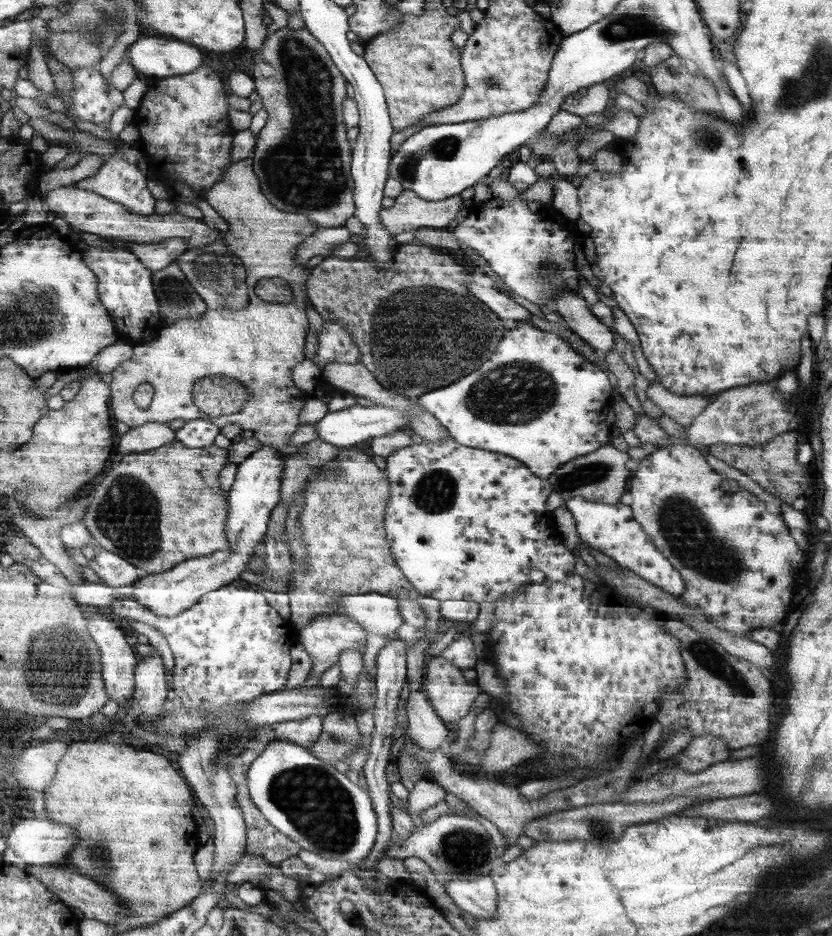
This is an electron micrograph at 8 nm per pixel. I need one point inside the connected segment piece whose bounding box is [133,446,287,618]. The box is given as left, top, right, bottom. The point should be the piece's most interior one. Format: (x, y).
(258, 490)

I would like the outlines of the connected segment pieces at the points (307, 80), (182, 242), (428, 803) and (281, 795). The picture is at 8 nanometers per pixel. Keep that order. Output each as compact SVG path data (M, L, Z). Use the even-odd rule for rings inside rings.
M273 28L261 50L253 54L253 80L257 94L265 104L269 120L259 132L259 144L255 150L255 172L261 178L263 194L271 204L283 212L305 214L323 228L345 228L347 220L357 214L355 206L355 176L353 176L353 144L349 130L343 122L343 100L347 100L349 82L335 66L327 46L315 38L307 28Z
M171 238L161 244L129 244L129 250L135 252L135 256L139 256L139 260L147 264L147 268L159 272L175 264L181 254L189 252L189 244L185 238Z
M429 778L417 782L417 786L411 790L409 808L407 808L409 818L413 818L413 822L415 822L415 830L421 830L421 828L427 826L427 824L421 822L421 814L425 810L437 806L439 802L443 802L447 794L449 794L447 788L443 788L439 782L433 782Z
M275 738L265 752L255 758L247 776L257 808L261 808L283 834L299 842L303 850L351 864L361 864L371 856L379 836L375 804L369 790L339 772L335 764L321 760L309 748Z

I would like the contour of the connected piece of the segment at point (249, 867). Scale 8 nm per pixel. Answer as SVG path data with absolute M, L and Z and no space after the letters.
M247 850L247 854L243 856L239 868L235 868L233 872L229 872L221 884L239 890L245 882L257 884L261 890L275 890L279 892L285 900L289 902L297 902L297 898L301 896L301 884L293 878L289 878L281 866L273 866L267 864L265 858L261 854L255 854L251 850Z

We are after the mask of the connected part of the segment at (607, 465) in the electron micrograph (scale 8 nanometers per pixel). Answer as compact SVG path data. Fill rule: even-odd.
M607 444L593 454L587 454L587 456L581 456L577 460L563 464L549 480L551 480L551 484L555 484L555 492L559 492L565 502L575 496L583 496L589 502L597 502L597 504L599 502L601 504L619 504L621 496L627 492L627 484L633 476L633 472L627 466L629 460L633 460L629 452L623 452L617 446Z

